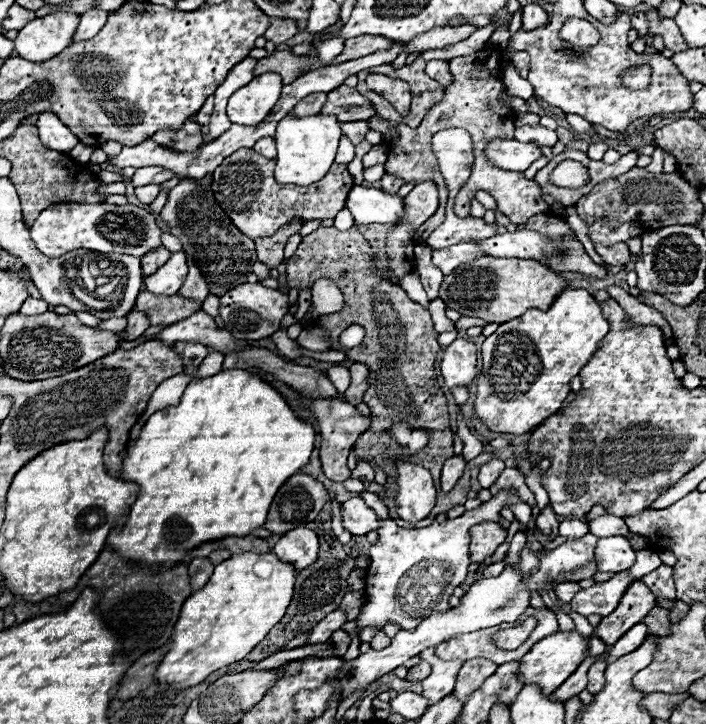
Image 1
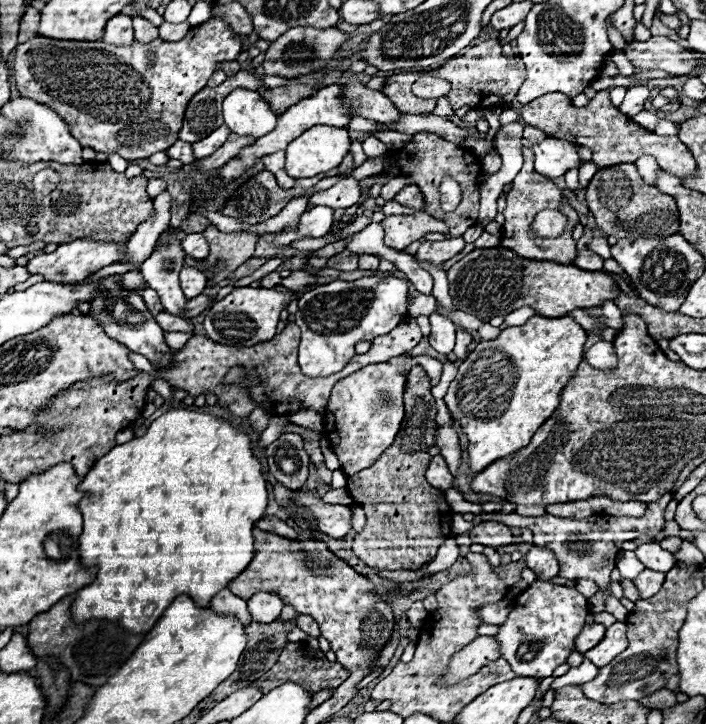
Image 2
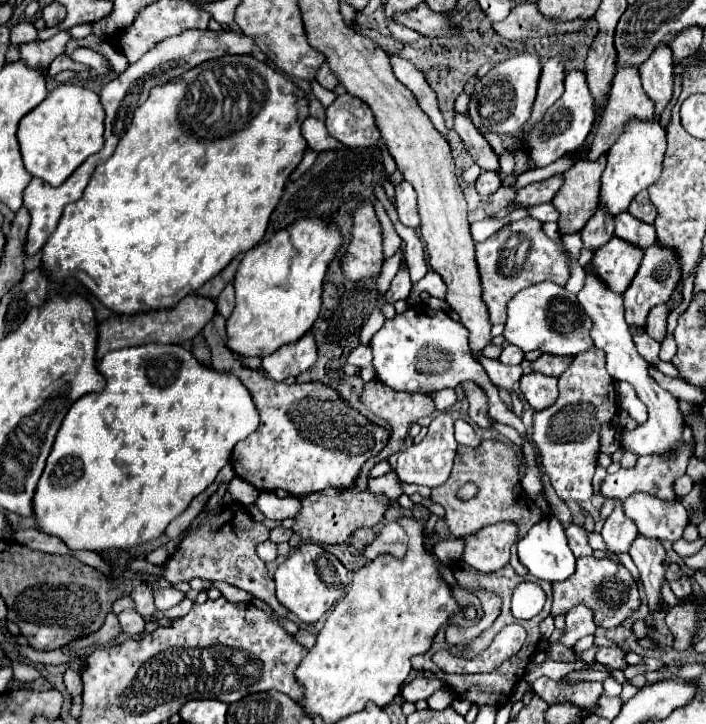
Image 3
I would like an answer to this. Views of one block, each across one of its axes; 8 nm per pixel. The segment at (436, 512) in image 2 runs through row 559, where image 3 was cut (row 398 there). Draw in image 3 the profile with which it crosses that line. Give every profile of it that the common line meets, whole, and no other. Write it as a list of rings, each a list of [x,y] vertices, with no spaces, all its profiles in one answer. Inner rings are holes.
[[[378,380],[366,382],[360,398],[362,403],[371,412],[376,414],[376,416],[380,416],[380,418],[384,418],[384,420],[390,424],[390,428],[392,428],[390,448],[384,448],[384,452],[382,452],[384,458],[390,456],[390,454],[394,454],[394,452],[398,452],[398,450],[402,448],[402,444],[404,444],[404,440],[406,440],[406,434],[408,434],[408,430],[410,430],[410,426],[412,426],[414,422],[418,422],[420,418],[430,416],[432,412],[436,412],[436,404],[434,404],[434,400],[432,400],[430,394],[420,394],[420,392],[410,394],[410,392],[396,391],[382,382],[378,382]]]

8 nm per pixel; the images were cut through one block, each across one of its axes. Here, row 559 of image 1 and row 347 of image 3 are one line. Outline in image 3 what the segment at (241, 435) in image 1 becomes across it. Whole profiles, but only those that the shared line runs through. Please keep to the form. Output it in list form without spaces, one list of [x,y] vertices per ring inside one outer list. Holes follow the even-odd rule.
[[[144,344],[104,354],[98,364],[106,378],[102,392],[82,396],[68,410],[44,474],[36,488],[34,512],[42,532],[62,538],[72,550],[130,548],[158,538],[194,496],[204,492],[230,462],[236,442],[250,436],[260,414],[240,378],[200,364],[180,344]]]

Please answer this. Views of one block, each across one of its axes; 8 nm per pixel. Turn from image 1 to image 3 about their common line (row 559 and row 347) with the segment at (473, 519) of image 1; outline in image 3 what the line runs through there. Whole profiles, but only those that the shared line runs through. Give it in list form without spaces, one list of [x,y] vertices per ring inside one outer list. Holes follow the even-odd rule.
[[[416,304],[416,306],[410,306],[404,314],[398,314],[394,320],[386,320],[384,326],[372,336],[370,348],[374,352],[376,378],[394,390],[432,394],[432,392],[438,392],[444,388],[456,388],[458,384],[462,384],[466,380],[476,382],[488,396],[490,418],[512,426],[524,440],[524,446],[522,446],[522,454],[526,460],[526,474],[522,478],[524,492],[532,500],[536,500],[536,496],[546,498],[546,488],[544,488],[544,480],[540,474],[538,456],[536,456],[532,442],[526,436],[526,428],[520,422],[520,418],[516,418],[514,412],[508,410],[506,404],[500,400],[496,386],[490,382],[490,378],[484,372],[484,368],[480,366],[480,362],[476,362],[472,358],[472,352],[468,346],[468,330],[460,322],[452,320],[442,310],[436,312],[436,310],[428,308],[426,304]]]

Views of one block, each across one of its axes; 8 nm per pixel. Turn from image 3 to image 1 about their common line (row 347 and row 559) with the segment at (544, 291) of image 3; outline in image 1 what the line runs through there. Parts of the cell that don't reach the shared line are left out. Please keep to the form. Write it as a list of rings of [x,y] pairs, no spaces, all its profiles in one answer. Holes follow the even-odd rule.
[[[586,534],[582,538],[568,538],[564,544],[560,544],[554,550],[540,548],[538,552],[532,552],[528,546],[522,548],[520,558],[514,566],[506,566],[502,574],[486,580],[478,580],[470,586],[470,590],[460,598],[460,604],[454,608],[448,608],[444,612],[432,612],[426,616],[414,630],[398,630],[398,634],[392,638],[392,644],[384,650],[370,650],[366,654],[360,654],[354,662],[344,662],[344,668],[340,670],[340,694],[342,700],[354,692],[358,686],[368,686],[376,682],[380,676],[392,672],[412,656],[420,654],[426,648],[436,648],[438,644],[450,640],[452,636],[498,626],[502,622],[516,622],[526,608],[530,608],[530,594],[532,592],[544,592],[546,582],[552,582],[552,590],[560,584],[558,578],[560,574],[572,574],[580,568],[584,568],[588,562],[594,558],[594,548],[596,548],[596,536]]]

